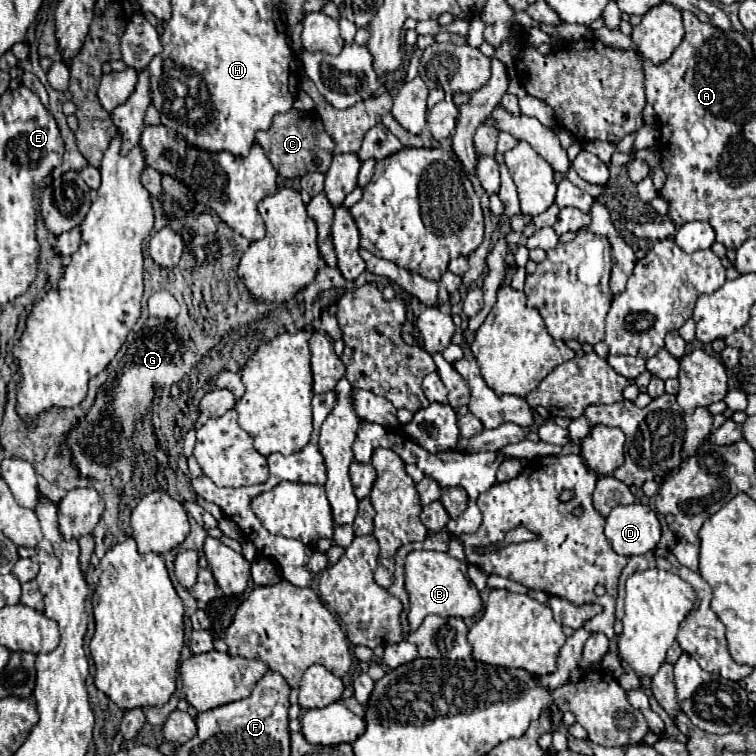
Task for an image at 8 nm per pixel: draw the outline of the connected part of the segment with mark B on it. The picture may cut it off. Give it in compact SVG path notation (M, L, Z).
M411 551L405 559L405 589L409 593L409 629L415 631L427 615L473 617L481 609L481 597L467 575L467 563L441 551Z

